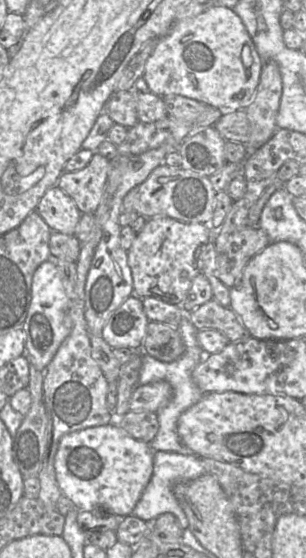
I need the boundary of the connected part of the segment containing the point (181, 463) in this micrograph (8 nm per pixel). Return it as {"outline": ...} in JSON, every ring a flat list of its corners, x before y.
{"outline":[[154,451,153,474,151,480,131,515,144,520,149,525,152,525,160,515,171,513,178,519,180,527,183,530,188,528,187,517,173,493,173,488,178,482,194,480,205,473,206,470,202,464,201,458,193,453]]}

